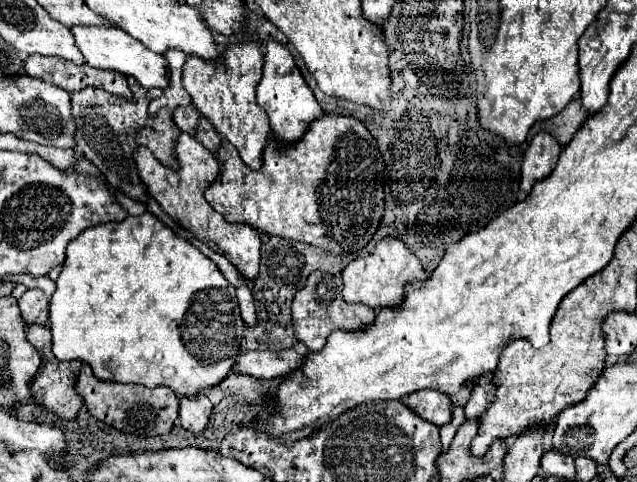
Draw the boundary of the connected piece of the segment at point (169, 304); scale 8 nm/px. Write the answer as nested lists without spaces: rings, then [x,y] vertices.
[[[144,212],[142,216],[128,216],[124,222],[92,226],[86,232],[82,232],[74,242],[70,242],[66,248],[66,260],[62,264],[62,272],[56,280],[56,292],[50,298],[48,310],[50,310],[50,330],[52,330],[52,352],[58,360],[62,362],[82,360],[92,368],[94,376],[98,376],[98,380],[104,380],[104,382],[112,382],[112,380],[134,382],[134,384],[144,384],[148,388],[168,386],[176,396],[186,396],[186,398],[196,398],[206,388],[220,384],[228,376],[236,356],[240,354],[240,342],[244,338],[244,320],[238,310],[236,290],[230,286],[230,282],[222,276],[222,272],[216,268],[216,264],[210,258],[206,258],[188,240],[174,234],[150,212]]]

